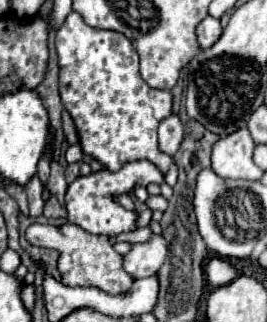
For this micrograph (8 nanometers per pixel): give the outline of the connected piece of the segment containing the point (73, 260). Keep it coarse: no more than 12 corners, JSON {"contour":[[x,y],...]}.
{"contour":[[32,224],[34,244],[60,252],[66,286],[128,292],[134,278],[106,236],[74,224]]}

